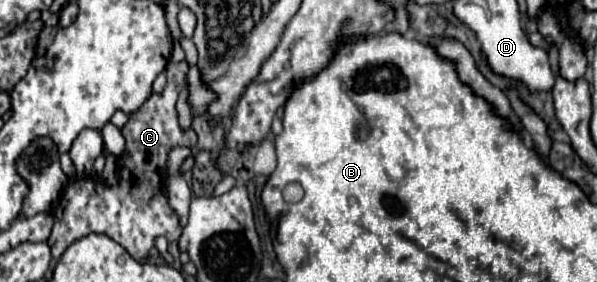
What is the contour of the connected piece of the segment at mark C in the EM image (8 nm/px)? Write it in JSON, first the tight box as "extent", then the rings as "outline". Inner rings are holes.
{"extent":[47,62,197,264],"outline":[[[169,62],[167,64],[167,86],[160,94],[152,93],[139,110],[129,114],[127,124],[121,128],[125,136],[125,154],[119,156],[121,170],[119,180],[113,186],[107,186],[103,180],[89,176],[89,178],[75,178],[69,182],[61,198],[53,204],[51,216],[55,220],[53,232],[47,240],[55,264],[61,254],[71,246],[75,240],[97,232],[107,234],[115,242],[119,242],[137,262],[145,262],[149,250],[155,246],[157,236],[165,236],[169,242],[179,238],[177,234],[177,214],[169,206],[167,196],[163,192],[161,176],[167,176],[167,154],[175,146],[195,146],[197,134],[193,128],[183,130],[177,122],[175,102],[179,92],[185,86],[187,76],[187,62]],[[129,168],[135,168],[135,176]]]}

